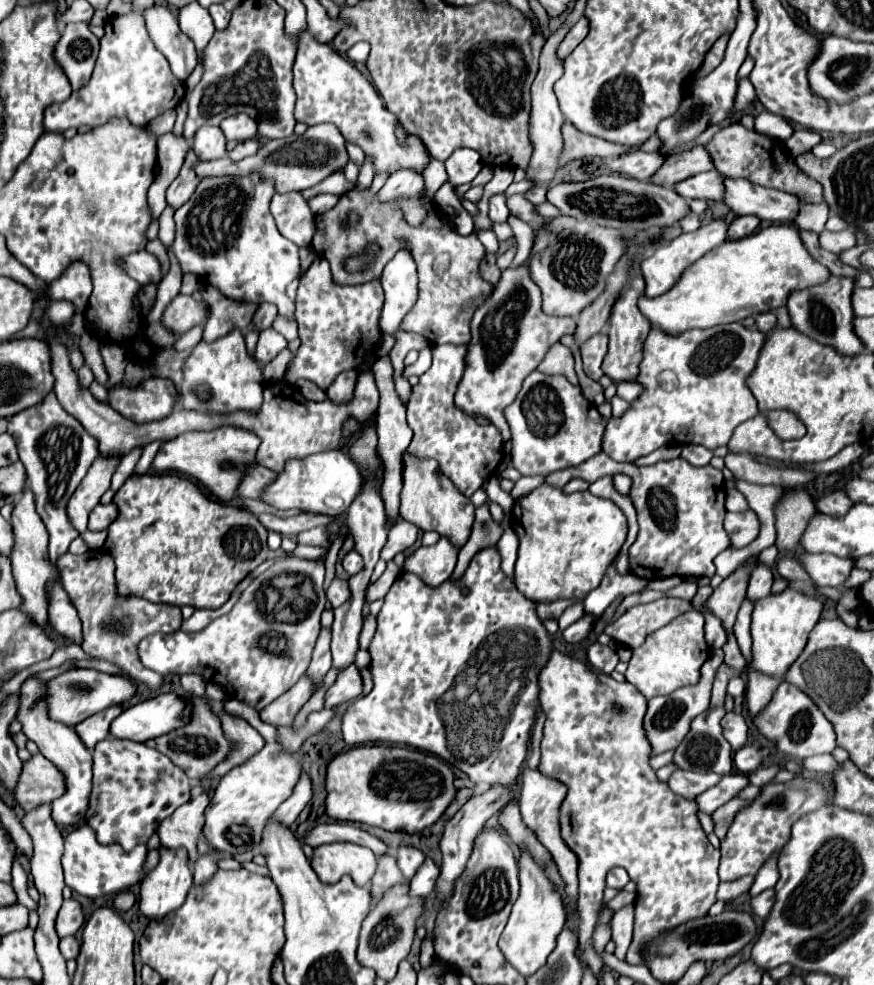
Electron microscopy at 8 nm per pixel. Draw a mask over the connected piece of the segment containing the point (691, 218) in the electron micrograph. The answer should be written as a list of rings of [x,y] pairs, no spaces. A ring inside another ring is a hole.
[[[692,211],[685,218],[681,219],[679,223],[683,232],[695,231],[701,226],[699,217]]]

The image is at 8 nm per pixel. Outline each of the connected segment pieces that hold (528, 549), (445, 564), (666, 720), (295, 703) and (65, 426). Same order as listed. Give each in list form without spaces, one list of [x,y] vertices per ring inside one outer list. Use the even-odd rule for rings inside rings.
[[[546,484],[538,486],[528,496],[516,500],[516,504],[512,508],[510,526],[520,538],[514,584],[526,598],[530,598],[534,602],[554,602],[560,598],[582,600],[590,590],[600,586],[604,572],[618,556],[620,546],[624,544],[626,532],[628,532],[628,520],[626,520],[624,512],[612,500],[598,498],[598,496],[590,494],[588,490],[564,494],[562,490],[556,490]]]
[[[440,536],[440,540],[432,546],[414,550],[406,562],[404,570],[418,574],[428,586],[440,586],[444,580],[448,580],[456,568],[458,558],[458,546],[452,546],[448,538]]]
[[[721,648],[712,651],[711,656],[702,666],[702,678],[700,678],[700,682],[696,686],[686,686],[682,690],[674,690],[668,696],[654,696],[654,698],[648,700],[648,710],[646,710],[646,716],[644,716],[644,732],[646,732],[646,738],[648,738],[650,746],[652,746],[652,756],[662,754],[666,750],[674,750],[682,742],[682,738],[688,734],[692,718],[696,718],[698,714],[708,710],[714,674],[716,674],[718,666],[723,661],[724,652]]]
[[[302,676],[286,694],[276,698],[266,706],[264,712],[260,712],[260,720],[272,726],[290,726],[296,712],[308,702],[312,694],[312,682],[308,676]]]
[[[52,392],[44,398],[44,402],[8,418],[8,434],[18,446],[20,460],[28,474],[30,490],[36,498],[36,510],[50,534],[48,556],[52,562],[56,562],[58,556],[68,552],[70,542],[78,536],[76,528],[68,522],[66,504],[80,480],[84,478],[86,470],[98,456],[98,444],[76,418],[62,410],[60,402],[56,402],[56,396]]]

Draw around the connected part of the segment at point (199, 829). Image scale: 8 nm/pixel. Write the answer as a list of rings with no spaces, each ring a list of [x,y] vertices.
[[[194,786],[190,800],[184,806],[180,806],[176,814],[168,816],[158,828],[164,848],[188,850],[190,866],[194,866],[196,860],[200,858],[196,846],[198,846],[198,838],[202,838],[204,832],[204,810],[208,804],[210,804],[208,794],[204,794],[200,786]]]

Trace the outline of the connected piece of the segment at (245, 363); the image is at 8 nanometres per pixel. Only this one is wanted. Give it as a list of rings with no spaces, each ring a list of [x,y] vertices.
[[[242,330],[218,338],[216,342],[200,340],[184,362],[184,382],[180,386],[182,406],[200,412],[234,412],[258,410],[262,404],[264,376],[258,362],[248,354]]]

